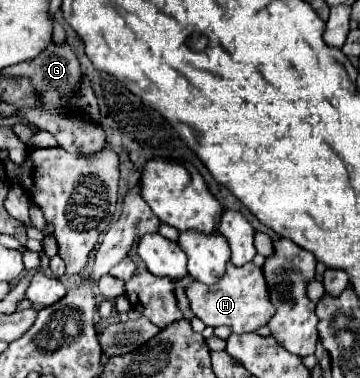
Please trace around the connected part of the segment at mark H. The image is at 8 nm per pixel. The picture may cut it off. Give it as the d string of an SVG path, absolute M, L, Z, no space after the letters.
M229 262L225 276L219 278L217 284L207 286L201 282L191 282L185 294L191 302L193 314L203 320L205 326L229 326L233 334L255 332L257 328L265 326L273 316L273 304L269 302L269 288L265 286L265 276L255 264L245 264L239 268Z

